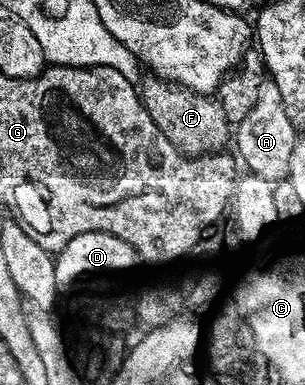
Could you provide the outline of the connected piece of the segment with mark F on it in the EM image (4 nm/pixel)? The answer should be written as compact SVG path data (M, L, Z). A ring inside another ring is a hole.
M151 75L143 77L144 85L139 85L138 95L144 101L144 108L150 118L160 124L161 130L176 143L177 148L192 154L208 154L213 150L220 150L227 140L229 143L230 121L219 98L188 88L185 84L163 75Z

